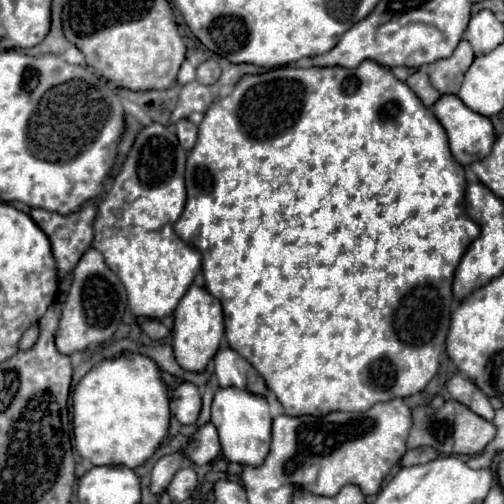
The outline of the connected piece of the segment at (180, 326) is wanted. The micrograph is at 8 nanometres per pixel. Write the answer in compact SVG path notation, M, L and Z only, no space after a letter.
M192 284L174 312L174 356L176 356L176 362L188 372L204 372L208 362L220 350L222 338L224 338L224 314L222 314L220 302L206 288L198 288L196 284Z

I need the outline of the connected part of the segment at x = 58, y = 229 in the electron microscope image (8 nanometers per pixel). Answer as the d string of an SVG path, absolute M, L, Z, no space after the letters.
M96 202L84 204L84 208L80 212L74 212L72 216L60 216L48 210L30 210L30 216L48 234L60 278L64 278L92 244Z

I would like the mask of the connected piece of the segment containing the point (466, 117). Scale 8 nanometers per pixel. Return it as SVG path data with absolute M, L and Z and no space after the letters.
M444 94L434 106L432 106L436 118L440 120L440 124L444 126L448 140L450 140L450 150L452 156L456 158L456 162L460 162L462 166L468 166L476 160L486 158L492 152L492 146L496 142L496 134L494 134L494 126L490 122L490 118L480 116L476 112L472 112L458 96L448 96Z

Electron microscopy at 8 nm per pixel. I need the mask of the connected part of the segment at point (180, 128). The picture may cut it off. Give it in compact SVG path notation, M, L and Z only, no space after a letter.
M178 120L176 122L176 136L180 140L180 146L184 150L190 150L196 144L196 136L198 136L198 126L192 124L190 120Z

